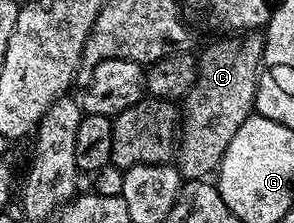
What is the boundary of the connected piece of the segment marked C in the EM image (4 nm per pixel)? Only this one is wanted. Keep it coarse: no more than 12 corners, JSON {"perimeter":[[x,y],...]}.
{"perimeter":[[238,31],[198,57],[176,164],[217,174],[255,112],[266,38]]}

